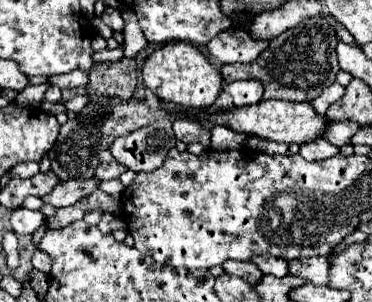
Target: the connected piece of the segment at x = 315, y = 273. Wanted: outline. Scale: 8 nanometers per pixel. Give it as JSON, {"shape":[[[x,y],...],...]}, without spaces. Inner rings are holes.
{"shape":[[[309,257],[289,261],[289,273],[313,285],[329,285],[329,257]]]}

